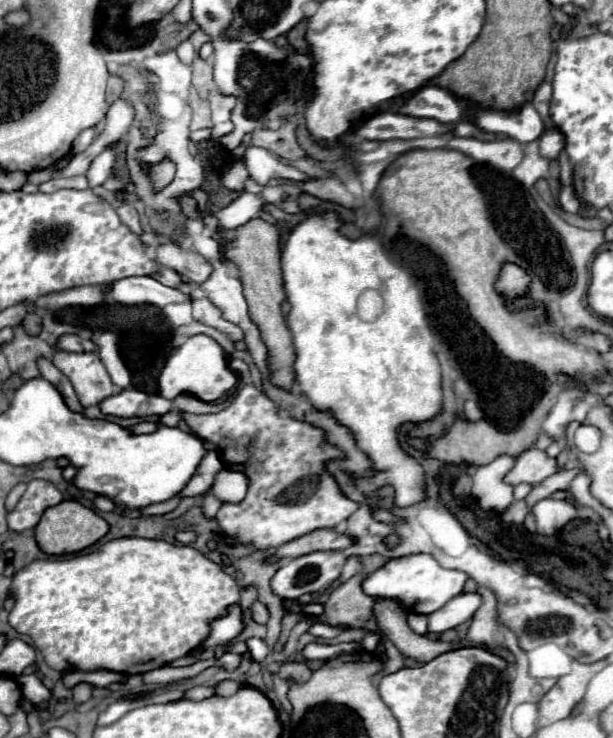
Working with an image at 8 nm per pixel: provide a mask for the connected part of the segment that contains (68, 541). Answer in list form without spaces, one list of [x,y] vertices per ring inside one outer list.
[[[62,501],[60,505],[46,509],[46,513],[42,515],[36,527],[36,541],[40,549],[48,555],[70,555],[88,549],[90,545],[100,541],[108,531],[110,531],[108,523],[92,509],[80,505],[78,501]]]

